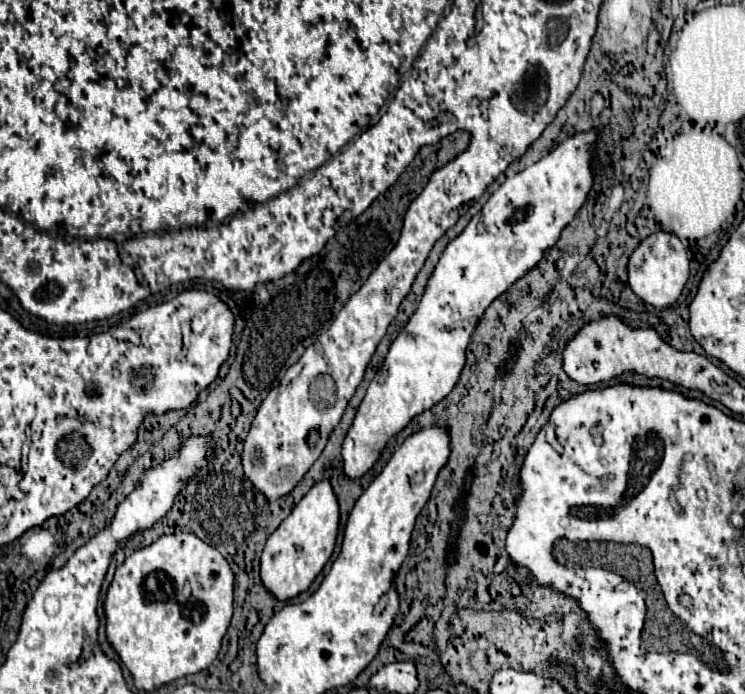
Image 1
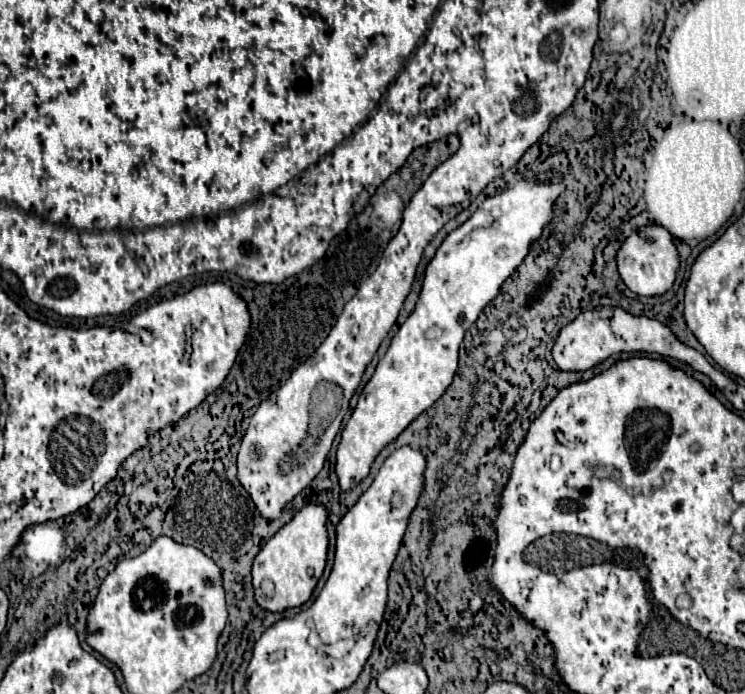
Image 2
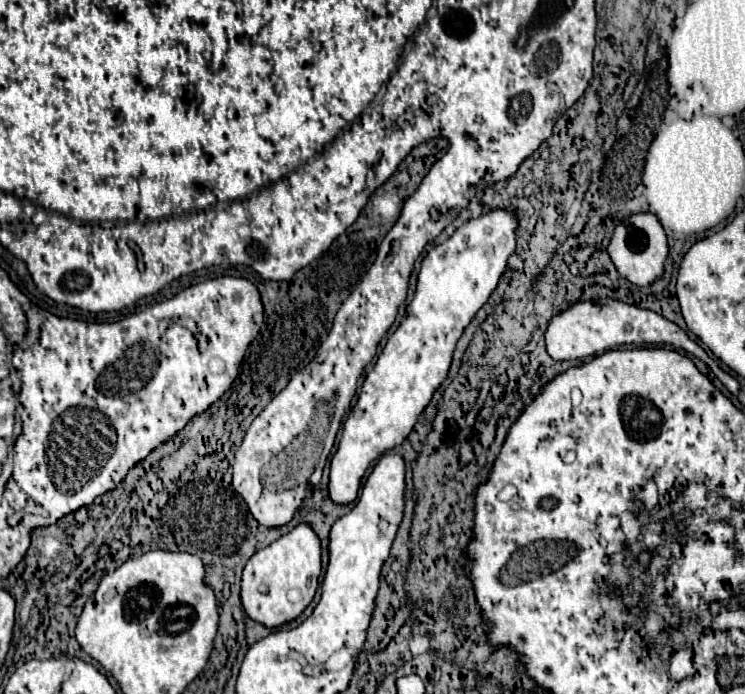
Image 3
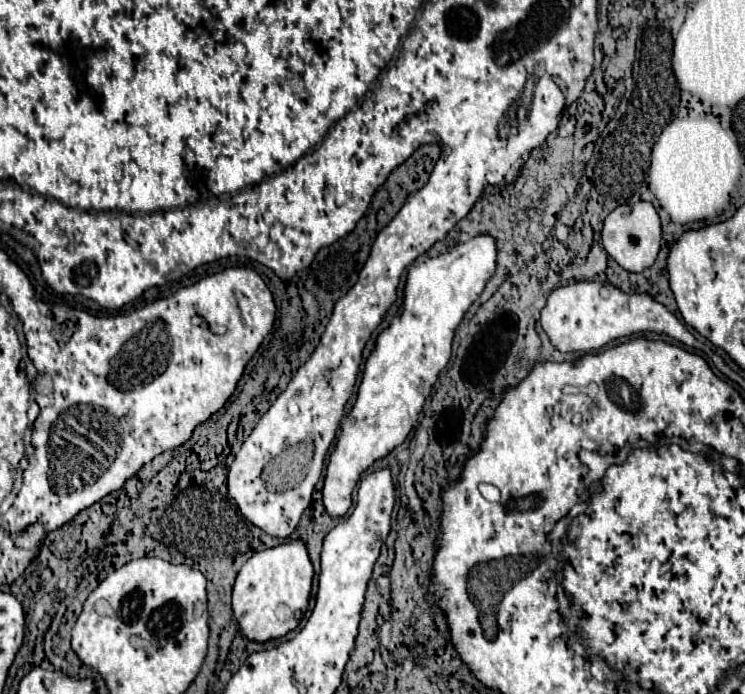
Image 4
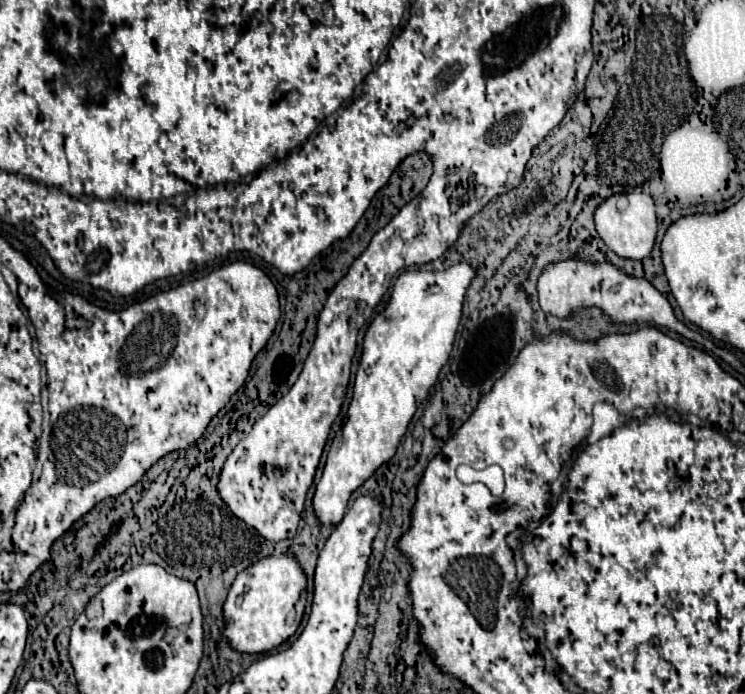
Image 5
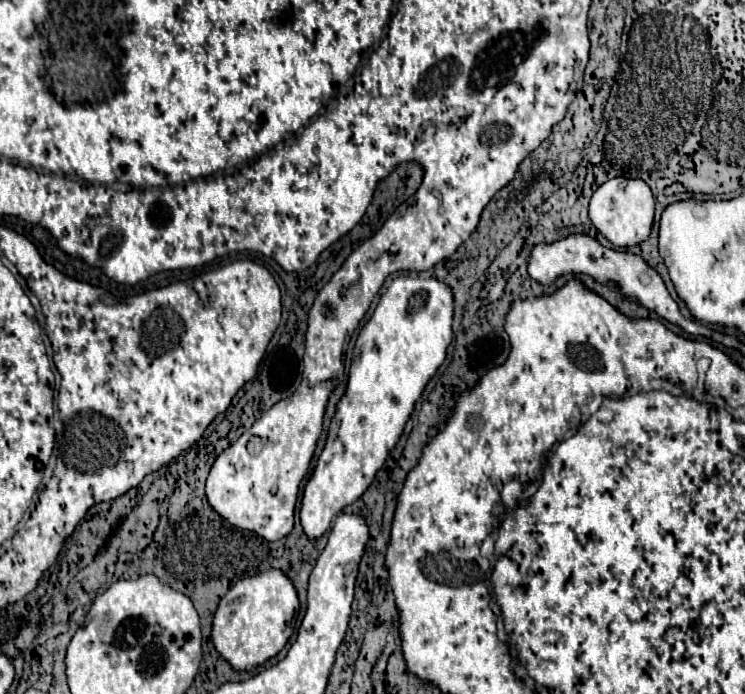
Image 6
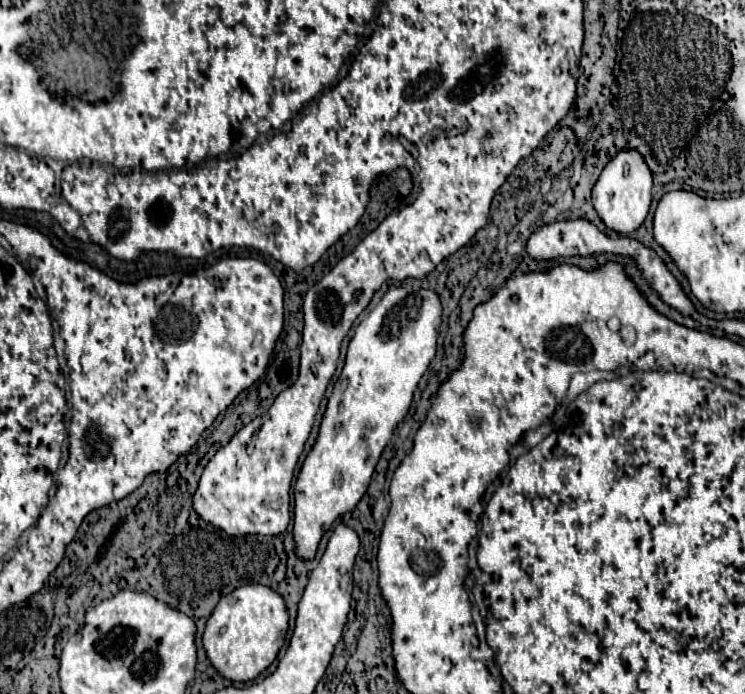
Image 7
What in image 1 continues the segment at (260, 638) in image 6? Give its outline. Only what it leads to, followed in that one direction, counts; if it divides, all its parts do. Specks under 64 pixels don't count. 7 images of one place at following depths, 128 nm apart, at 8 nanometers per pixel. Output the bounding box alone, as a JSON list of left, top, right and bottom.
[260,480,340,602]

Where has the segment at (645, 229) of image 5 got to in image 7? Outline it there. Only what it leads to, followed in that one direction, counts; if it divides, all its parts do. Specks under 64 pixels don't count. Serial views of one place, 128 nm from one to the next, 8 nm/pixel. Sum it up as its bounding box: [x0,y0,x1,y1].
[592,148,652,234]

